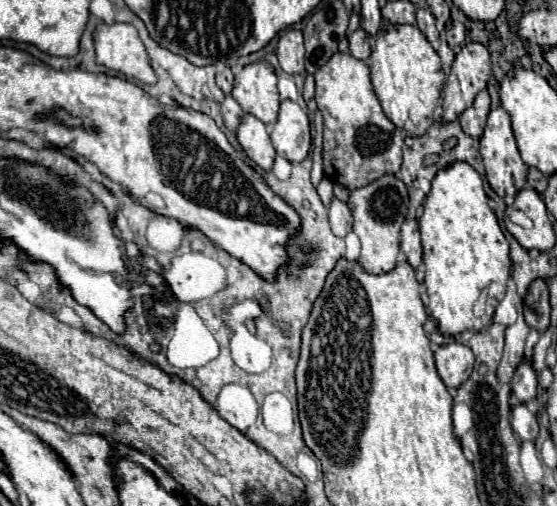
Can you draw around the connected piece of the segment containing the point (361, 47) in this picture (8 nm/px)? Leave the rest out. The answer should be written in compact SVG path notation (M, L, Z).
M358 29L350 35L348 41L350 41L350 55L360 59L360 61L368 61L368 57L370 57L370 39L368 39L368 35L362 29Z

